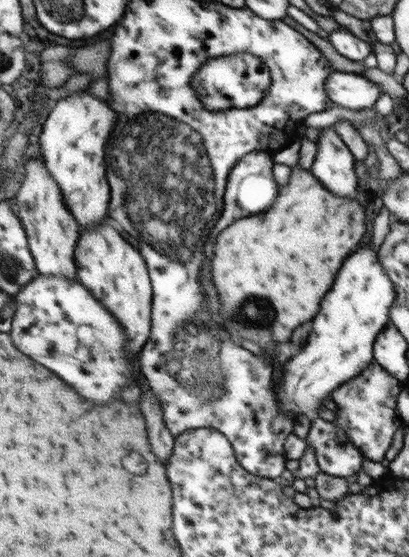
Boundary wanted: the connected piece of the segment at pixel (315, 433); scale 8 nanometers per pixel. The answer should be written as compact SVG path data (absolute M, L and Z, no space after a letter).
M319 416L311 418L305 441L314 450L321 473L346 478L358 474L363 468L365 456L350 441L344 429L332 421Z

